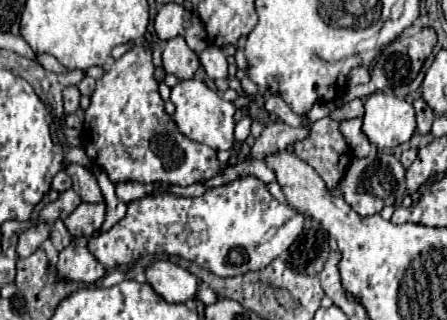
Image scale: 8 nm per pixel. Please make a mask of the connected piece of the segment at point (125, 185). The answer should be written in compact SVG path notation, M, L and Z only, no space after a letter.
M122 182L122 184L116 184L116 196L118 196L120 202L128 204L128 202L140 198L140 196L146 196L154 188L158 188L158 186L156 184L144 186L144 184L136 184L136 182Z

